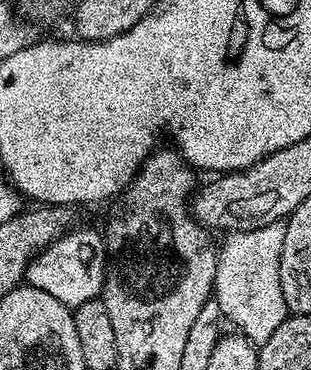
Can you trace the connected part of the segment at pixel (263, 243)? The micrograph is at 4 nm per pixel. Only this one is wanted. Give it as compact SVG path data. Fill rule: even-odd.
M279 222L271 223L268 227L260 227L251 231L234 231L227 236L228 239L218 251L216 261L216 285L214 288L214 303L220 307L221 316L227 318L232 323L237 323L239 330L253 344L265 343L282 325L282 321L287 319L290 312L288 306L284 304L282 297L282 285L280 284L280 254L284 244L284 227Z

